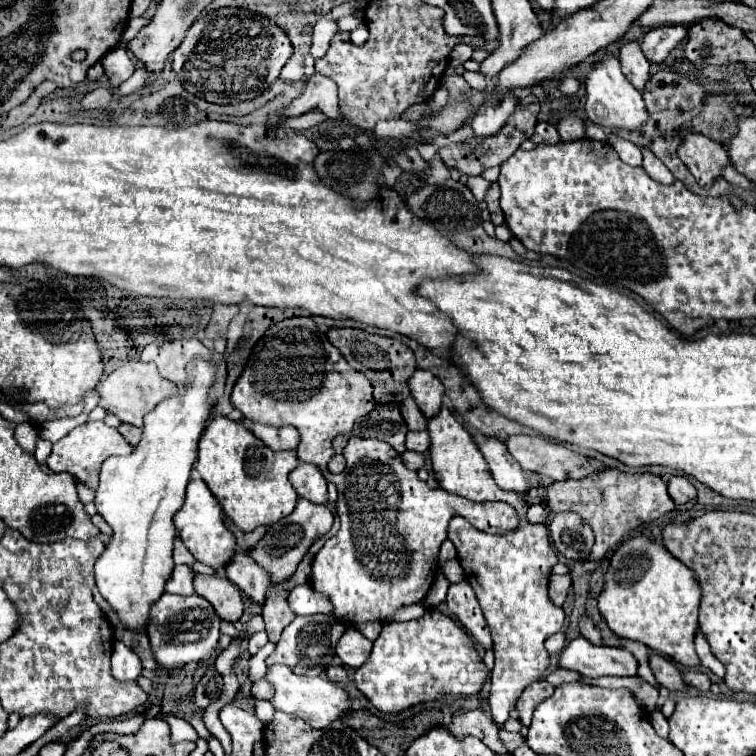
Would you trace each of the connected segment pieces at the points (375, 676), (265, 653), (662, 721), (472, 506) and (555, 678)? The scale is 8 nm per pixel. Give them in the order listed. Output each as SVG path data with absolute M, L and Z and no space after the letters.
M426 609L422 617L412 621L384 625L370 657L354 673L360 693L382 713L402 713L420 703L440 701L444 695L468 699L482 691L488 677L490 669L478 655L470 635L436 609Z
M268 642L262 647L254 657L250 657L250 671L248 671L248 679L250 683L262 679L266 675L266 658L274 651L276 644Z
M654 711L654 713L650 715L650 723L652 723L652 727L656 729L656 733L658 733L662 739L668 737L668 719L666 719L660 711Z
M350 437L344 449L344 457L344 473L324 473L326 481L336 483L338 487L336 513L340 517L342 527L334 537L324 543L324 547L314 557L310 585L330 597L330 601L334 603L336 617L348 625L360 625L364 621L384 621L400 607L420 603L426 597L438 571L438 553L440 545L446 541L448 521L454 515L461 515L478 530L492 535L504 535L520 527L518 513L506 503L475 503L446 493L440 487L430 489L424 481L418 479L416 471L404 467L400 455L388 443L376 439Z
M554 669L546 679L558 687L558 685L562 685L562 683L572 683L572 681L576 681L576 679L578 679L578 673L564 671L564 669Z

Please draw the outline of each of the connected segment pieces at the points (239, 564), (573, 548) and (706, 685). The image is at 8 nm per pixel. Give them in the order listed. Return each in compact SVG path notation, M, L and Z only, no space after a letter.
M236 553L234 559L226 565L226 579L234 583L240 591L244 591L258 607L266 603L266 587L270 581L270 575L258 567L250 555Z
M558 513L550 525L550 537L554 541L554 547L558 553L570 561L586 563L590 561L590 549L594 545L592 529L582 523L582 517L578 513Z
M688 671L688 673L684 673L684 679L686 679L686 683L688 683L688 685L696 687L700 693L708 693L708 691L710 691L712 681L710 681L710 677L708 677L708 675L704 675L704 673Z

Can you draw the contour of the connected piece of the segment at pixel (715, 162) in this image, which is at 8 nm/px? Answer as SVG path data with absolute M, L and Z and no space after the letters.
M690 133L684 137L684 143L678 149L678 157L688 165L690 173L702 187L710 187L718 177L722 177L722 169L730 165L730 157L726 149L700 133Z

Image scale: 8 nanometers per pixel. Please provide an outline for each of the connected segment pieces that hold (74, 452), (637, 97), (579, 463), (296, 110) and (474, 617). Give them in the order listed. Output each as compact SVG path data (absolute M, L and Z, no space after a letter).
M88 421L76 429L72 429L66 437L56 441L52 445L52 453L46 459L48 467L58 473L58 471L68 471L72 473L80 483L84 483L90 489L98 487L98 473L102 463L112 457L112 455L128 455L132 453L132 445L118 433L118 429L108 427L104 421Z
M602 55L594 65L590 75L586 77L586 115L592 123L606 127L606 129L624 129L624 131L634 131L640 129L648 121L646 105L642 99L642 93L626 81L620 69L620 61L610 55Z
M514 435L506 441L508 451L512 453L512 457L522 465L524 471L534 471L540 473L542 477L548 477L552 481L566 481L566 479L582 479L588 477L590 473L600 473L606 471L606 467L598 469L592 465L592 461L576 451L566 449L562 443L556 441L548 441L544 437L534 437L534 435Z
M314 73L310 77L302 95L292 101L292 105L284 111L284 115L296 117L296 115L302 115L302 113L312 111L312 109L322 111L328 119L336 119L336 121L344 119L340 109L338 109L336 85L334 85L334 81L330 81L330 77L326 77L322 73Z
M460 581L448 587L446 595L448 609L456 615L456 619L462 623L462 627L478 641L484 645L484 649L492 647L490 631L486 625L486 619L482 615L482 609L478 605L478 599L474 595L474 589L470 587L468 581Z

